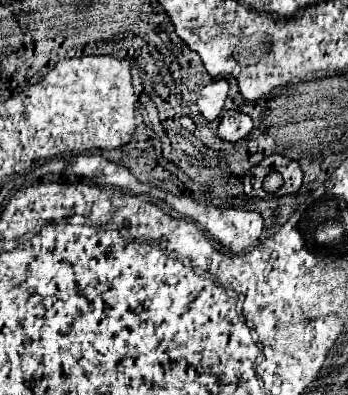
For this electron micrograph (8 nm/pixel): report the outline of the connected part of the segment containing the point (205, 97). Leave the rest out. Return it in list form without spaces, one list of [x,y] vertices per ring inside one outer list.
[[[217,79],[201,89],[197,105],[207,121],[215,121],[221,115],[223,103],[227,99],[227,89],[229,89],[229,83],[225,79]]]

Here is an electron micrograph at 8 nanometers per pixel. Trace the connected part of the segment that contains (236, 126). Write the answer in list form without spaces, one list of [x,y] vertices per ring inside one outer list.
[[[225,111],[221,115],[221,123],[219,123],[219,137],[223,141],[239,141],[245,139],[253,129],[253,121],[249,115],[241,113],[241,111]]]

